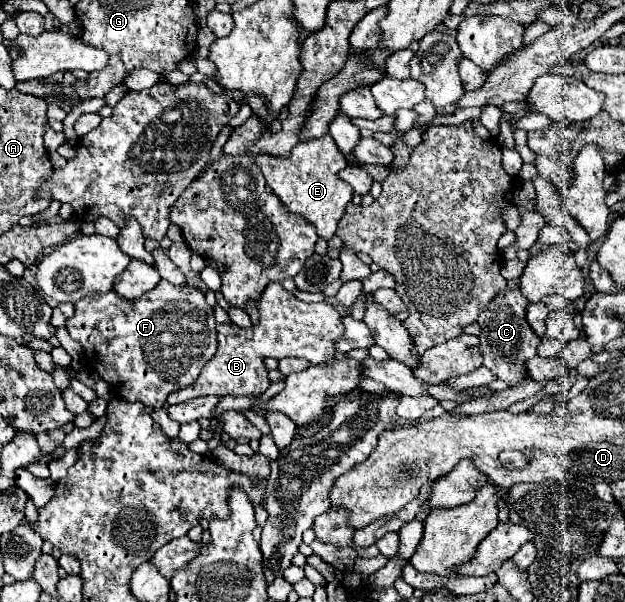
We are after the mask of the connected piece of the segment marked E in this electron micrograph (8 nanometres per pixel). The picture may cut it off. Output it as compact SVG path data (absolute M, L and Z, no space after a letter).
M323 135L307 143L299 143L285 159L259 155L255 163L259 165L267 185L281 199L281 203L287 207L289 213L307 219L307 223L311 223L317 229L317 235L323 237L325 241L329 241L335 235L345 205L353 197L353 189L349 187L349 183L337 179L337 171L341 167L347 167L347 163L343 153L333 143L333 139L329 139L329 135Z

